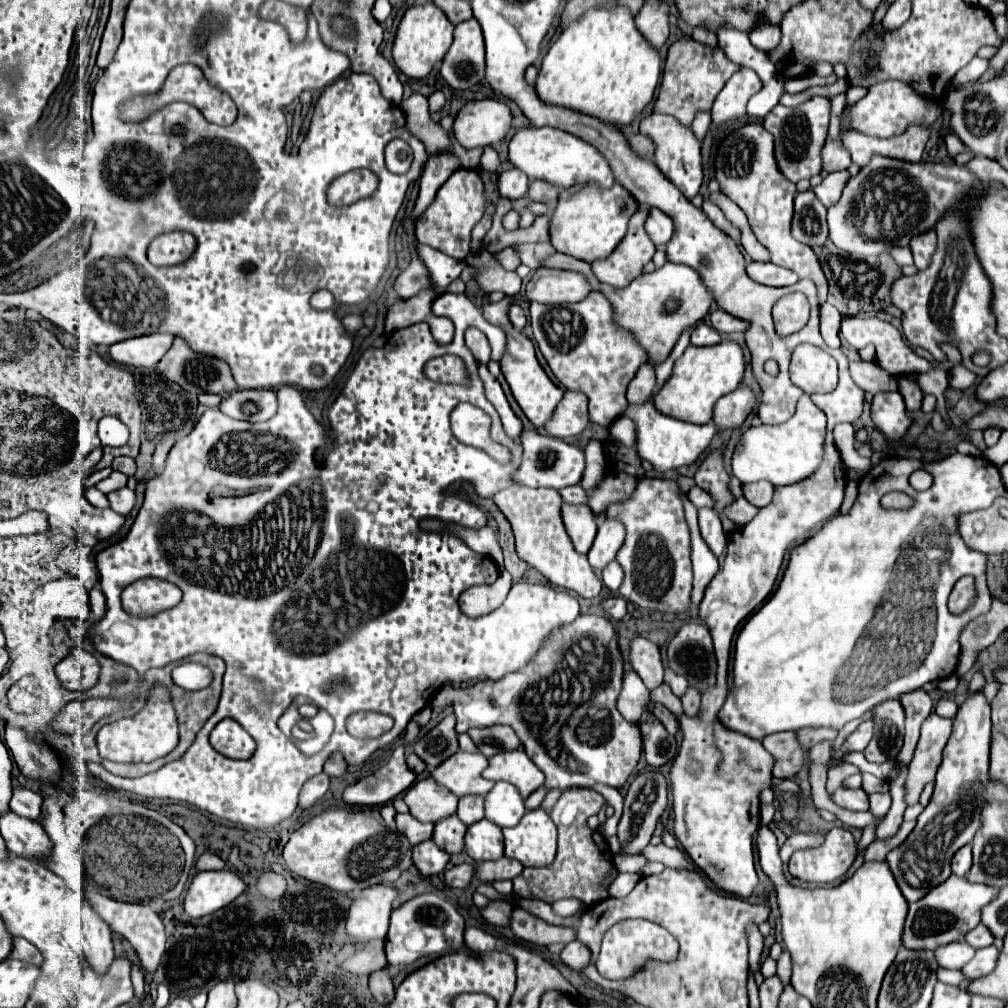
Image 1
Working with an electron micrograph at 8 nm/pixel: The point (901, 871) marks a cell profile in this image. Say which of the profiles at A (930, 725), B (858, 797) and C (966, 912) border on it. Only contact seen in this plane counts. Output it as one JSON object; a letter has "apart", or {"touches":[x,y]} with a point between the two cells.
{"A":{"touches":[944,748]},"B":"apart","C":{"touches":[931,889]}}

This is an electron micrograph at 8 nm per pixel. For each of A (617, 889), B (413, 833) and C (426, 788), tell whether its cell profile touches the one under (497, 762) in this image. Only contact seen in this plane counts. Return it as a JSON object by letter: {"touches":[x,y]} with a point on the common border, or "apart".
{"A":"apart","B":"apart","C":"apart"}

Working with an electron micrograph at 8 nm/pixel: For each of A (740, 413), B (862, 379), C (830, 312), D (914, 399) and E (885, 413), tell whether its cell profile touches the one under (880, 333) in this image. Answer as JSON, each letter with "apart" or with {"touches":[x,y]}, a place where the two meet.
{"A":"apart","B":{"touches":[884,370]},"C":{"touches":[839,331]},"D":{"touches":[906,375]},"E":"apart"}

